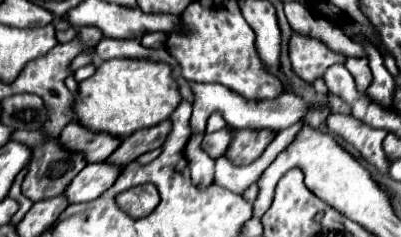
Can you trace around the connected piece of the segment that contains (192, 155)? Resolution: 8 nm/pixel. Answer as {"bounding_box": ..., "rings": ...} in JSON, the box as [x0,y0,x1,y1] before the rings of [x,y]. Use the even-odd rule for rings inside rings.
{"bounding_box":[185,134,215,188],"rings":[[[201,134],[193,136],[185,148],[185,156],[191,168],[191,178],[193,184],[199,188],[207,188],[209,184],[213,184],[213,166],[215,162],[201,150]]]}

